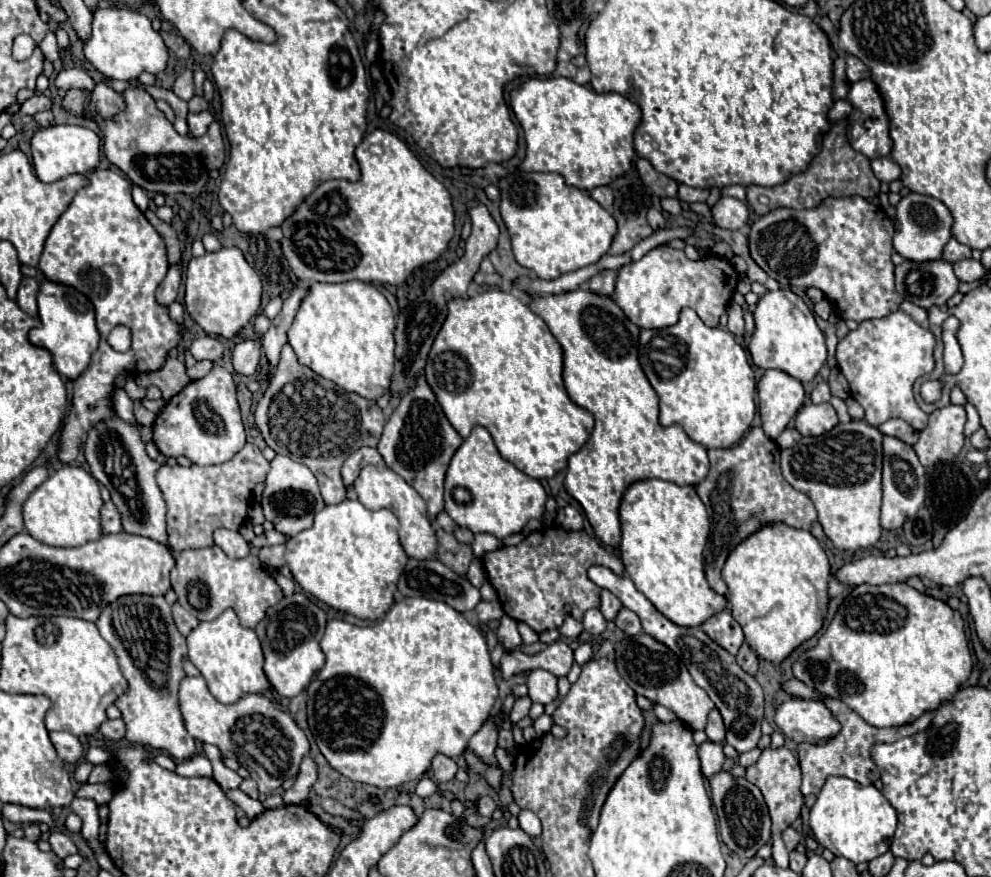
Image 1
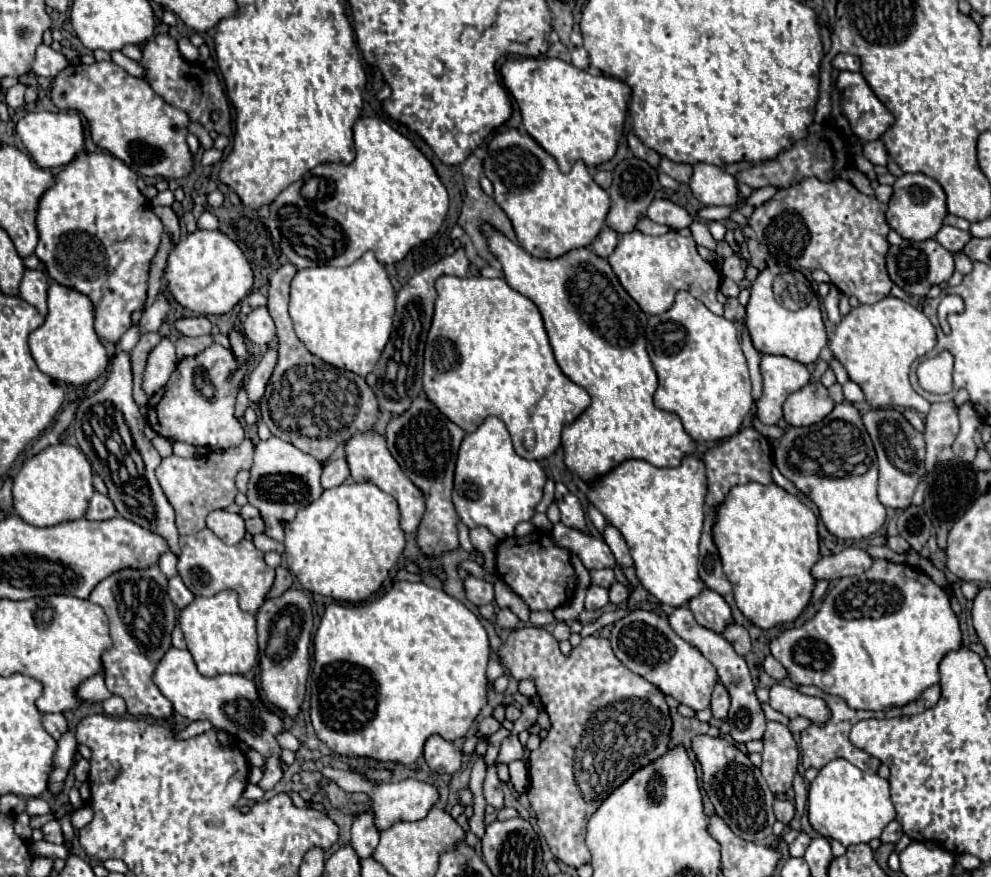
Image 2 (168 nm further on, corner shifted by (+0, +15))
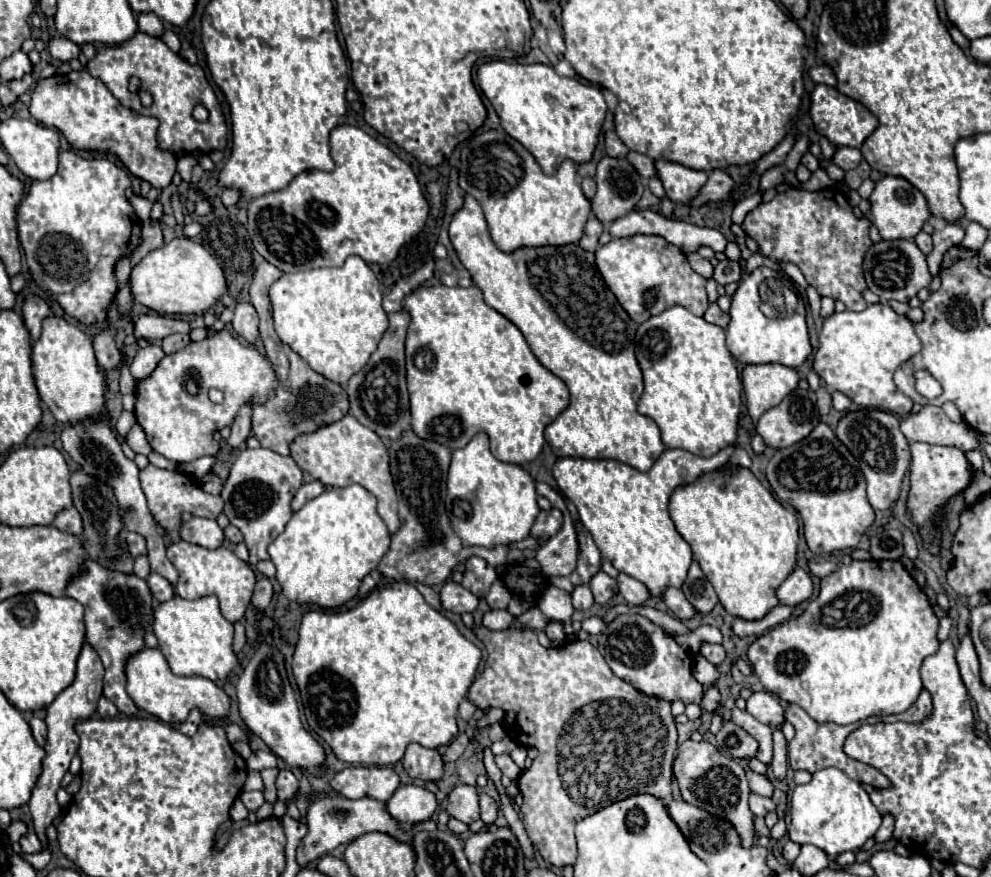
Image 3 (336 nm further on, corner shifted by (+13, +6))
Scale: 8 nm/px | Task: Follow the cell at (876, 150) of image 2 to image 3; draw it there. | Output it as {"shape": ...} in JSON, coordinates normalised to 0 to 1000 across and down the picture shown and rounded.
{"shape":[[[845,168],[843,174],[841,174],[841,186],[845,190],[849,190],[851,195],[863,193],[869,186],[869,181],[871,181],[869,172],[861,170],[861,168]]]}

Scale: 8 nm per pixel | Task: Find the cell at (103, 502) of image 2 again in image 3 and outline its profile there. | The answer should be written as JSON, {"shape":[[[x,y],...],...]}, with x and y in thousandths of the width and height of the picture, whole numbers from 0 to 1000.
{"shape":[[[76,578],[72,580],[64,580],[62,585],[58,585],[53,601],[62,603],[64,608],[72,608],[72,610],[82,610],[84,608],[84,596],[82,596],[82,587]]]}

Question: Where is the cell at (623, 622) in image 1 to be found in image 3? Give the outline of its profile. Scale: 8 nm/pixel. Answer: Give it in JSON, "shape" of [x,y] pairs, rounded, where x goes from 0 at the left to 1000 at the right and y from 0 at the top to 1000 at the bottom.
{"shape":[[[600,653],[594,662],[594,669],[598,674],[598,681],[600,681],[600,688],[608,690],[613,688],[621,676],[623,676],[623,662],[617,660],[613,653]]]}

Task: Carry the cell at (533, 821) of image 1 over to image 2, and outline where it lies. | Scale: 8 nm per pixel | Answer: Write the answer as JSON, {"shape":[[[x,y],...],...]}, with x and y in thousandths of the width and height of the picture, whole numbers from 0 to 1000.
{"shape":[[[521,867],[521,869],[515,869],[513,876],[515,876],[515,892],[517,892],[519,901],[523,905],[529,905],[531,899],[533,899],[533,878],[531,878],[531,871],[527,867]]]}

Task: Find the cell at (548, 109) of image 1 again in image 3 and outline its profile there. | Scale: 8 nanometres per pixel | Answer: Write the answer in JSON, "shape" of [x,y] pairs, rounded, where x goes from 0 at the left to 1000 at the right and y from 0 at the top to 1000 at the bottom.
{"shape":[[[495,67],[485,72],[481,79],[481,95],[489,111],[495,115],[497,124],[502,127],[510,152],[522,158],[542,181],[542,186],[552,200],[558,200],[566,184],[570,184],[570,179],[580,186],[590,186],[596,181],[598,170],[602,165],[602,154],[613,129],[613,117],[608,113],[606,101],[598,97],[588,97],[582,90],[564,88],[556,74],[534,74],[521,68],[507,67]]]}

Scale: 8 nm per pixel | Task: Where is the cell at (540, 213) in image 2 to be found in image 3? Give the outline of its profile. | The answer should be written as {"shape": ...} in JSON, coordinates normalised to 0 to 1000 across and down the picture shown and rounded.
{"shape":[[[508,147],[485,149],[465,165],[463,213],[487,236],[497,277],[506,286],[544,279],[582,277],[588,268],[596,231],[586,218],[582,188],[570,181],[558,200],[550,200],[538,177]]]}

